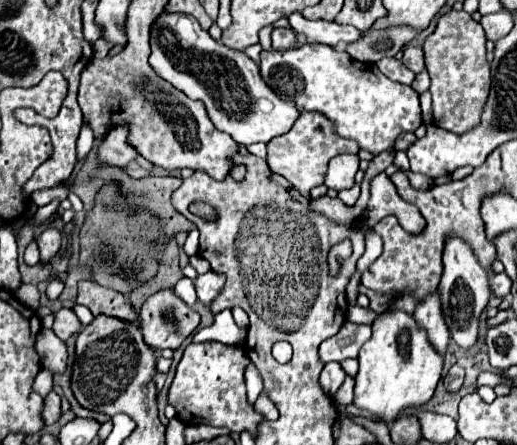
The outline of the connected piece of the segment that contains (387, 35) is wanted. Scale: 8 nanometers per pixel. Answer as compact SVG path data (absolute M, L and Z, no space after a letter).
M407 25L367 31L355 43L349 43L345 51L359 63L377 63L383 57L395 57L407 43L417 37L417 33L417 29Z

